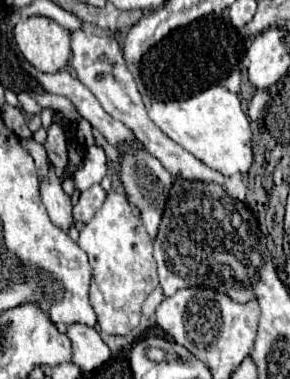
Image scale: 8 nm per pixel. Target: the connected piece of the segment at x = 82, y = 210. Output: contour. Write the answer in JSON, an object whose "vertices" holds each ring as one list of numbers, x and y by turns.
{"vertices":[[93,185,87,191,83,191,77,205,73,207,75,221,77,223,91,221,91,217,95,217,95,213,101,209,105,197,107,197,107,193,101,189,101,185]]}

